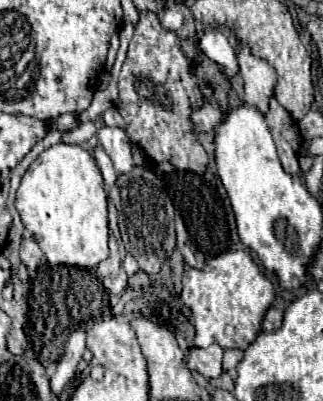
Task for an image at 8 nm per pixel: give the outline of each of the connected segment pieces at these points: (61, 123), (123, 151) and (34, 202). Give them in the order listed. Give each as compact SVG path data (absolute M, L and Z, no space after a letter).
M60 115L58 119L54 119L54 121L48 123L50 129L64 129L64 131L74 129L76 125L78 125L78 123L76 123L76 115Z
M102 127L98 131L98 141L104 147L104 151L110 155L114 169L118 173L128 173L134 163L132 163L132 153L130 153L130 139L120 127Z
M58 143L42 151L26 169L16 191L16 209L24 227L32 233L50 266L66 265L94 269L108 255L108 193L102 173L90 151L76 143Z

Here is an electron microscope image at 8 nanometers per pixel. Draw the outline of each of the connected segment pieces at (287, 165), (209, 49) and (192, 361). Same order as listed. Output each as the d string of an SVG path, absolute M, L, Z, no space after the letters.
M276 99L270 101L270 111L266 115L266 123L270 127L270 133L274 137L278 157L282 161L282 167L286 173L298 173L298 151L302 145L302 137L298 133L296 123L290 119L290 115L278 105Z
M208 29L204 31L204 35L200 37L200 51L212 59L214 63L218 63L222 67L222 73L228 81L232 81L238 75L238 63L236 63L236 53L228 41L228 37L224 37L220 31Z
M212 343L208 349L194 347L186 355L186 365L192 371L198 369L198 373L208 379L216 379L224 373L222 357L224 357L224 351L222 351L222 347L218 347L218 343Z

